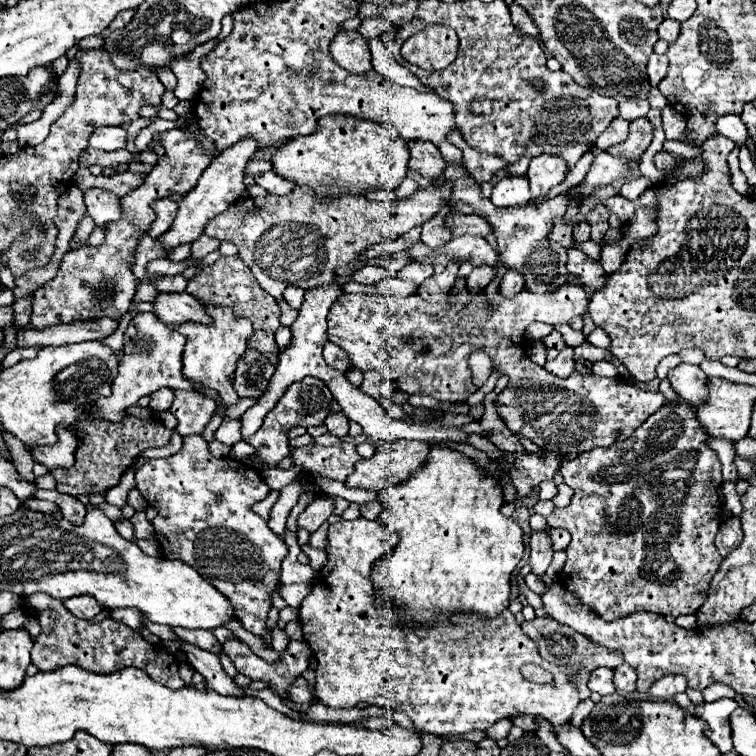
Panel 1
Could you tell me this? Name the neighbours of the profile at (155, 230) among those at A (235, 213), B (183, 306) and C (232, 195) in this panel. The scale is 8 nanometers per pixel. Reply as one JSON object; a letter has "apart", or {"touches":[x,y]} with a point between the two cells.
{"A":"apart","B":"apart","C":{"touches":[171,222]}}

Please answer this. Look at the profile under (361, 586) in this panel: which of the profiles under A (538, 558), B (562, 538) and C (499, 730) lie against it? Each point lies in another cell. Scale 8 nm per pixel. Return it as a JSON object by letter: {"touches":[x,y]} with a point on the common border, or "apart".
{"A":"apart","B":"apart","C":{"touches":[498,721]}}

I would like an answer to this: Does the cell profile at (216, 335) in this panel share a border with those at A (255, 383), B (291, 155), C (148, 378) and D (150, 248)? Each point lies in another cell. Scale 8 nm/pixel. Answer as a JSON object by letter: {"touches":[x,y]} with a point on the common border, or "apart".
{"A":{"touches":[234,373]},"B":"apart","C":{"touches":[182,358]},"D":"apart"}

